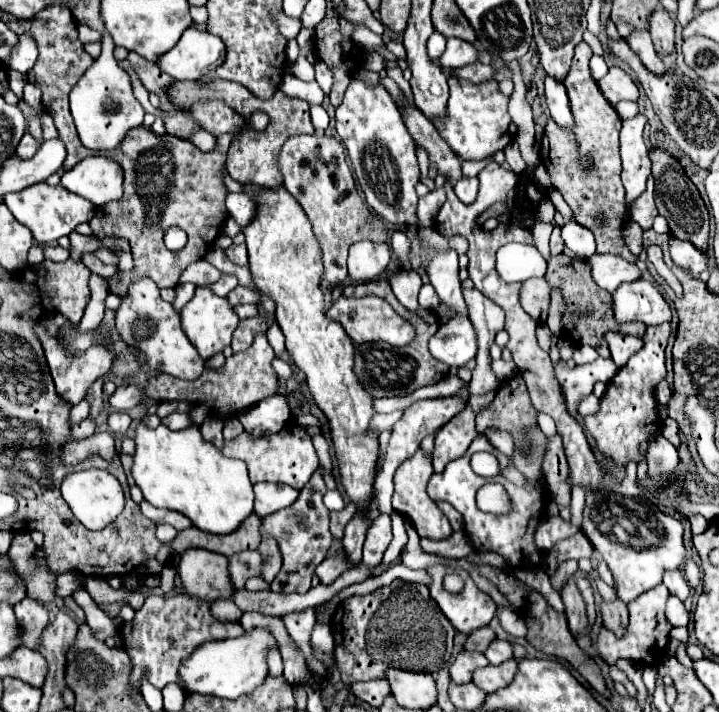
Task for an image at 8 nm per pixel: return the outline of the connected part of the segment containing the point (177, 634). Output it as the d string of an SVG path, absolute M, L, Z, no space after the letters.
M150 594L144 602L144 606L136 612L134 620L132 620L132 632L120 632L122 640L124 640L124 648L126 652L130 654L132 658L132 664L134 664L134 670L132 670L132 686L134 688L140 688L140 682L142 682L142 676L146 674L148 670L148 680L158 688L162 690L166 684L170 682L176 682L178 686L184 688L184 684L180 684L180 674L178 674L178 668L180 668L180 660L184 660L184 656L190 656L192 654L192 648L198 648L200 644L206 644L206 642L212 642L212 640L226 640L226 638L236 638L244 634L244 628L238 624L238 622L218 622L212 614L210 614L210 604L208 602L202 602L198 598L192 598L188 594L176 594L176 596L160 596L160 594Z

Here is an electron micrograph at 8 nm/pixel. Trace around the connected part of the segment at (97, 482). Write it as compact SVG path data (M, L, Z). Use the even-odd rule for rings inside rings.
M90 468L82 472L72 472L62 482L62 496L68 502L74 516L88 528L88 530L102 530L112 524L124 508L124 492L116 476L108 470Z

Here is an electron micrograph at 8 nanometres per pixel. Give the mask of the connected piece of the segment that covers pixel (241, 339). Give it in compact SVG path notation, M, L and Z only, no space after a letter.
M258 314L258 316L252 316L252 318L246 318L238 324L238 328L234 330L234 336L232 336L232 350L234 352L244 352L256 334L260 332L266 332L268 330L268 322L266 322L266 316Z

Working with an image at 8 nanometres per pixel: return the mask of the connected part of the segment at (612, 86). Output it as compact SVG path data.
M612 66L608 74L598 80L598 86L612 106L616 106L620 100L638 100L638 86L622 68Z

